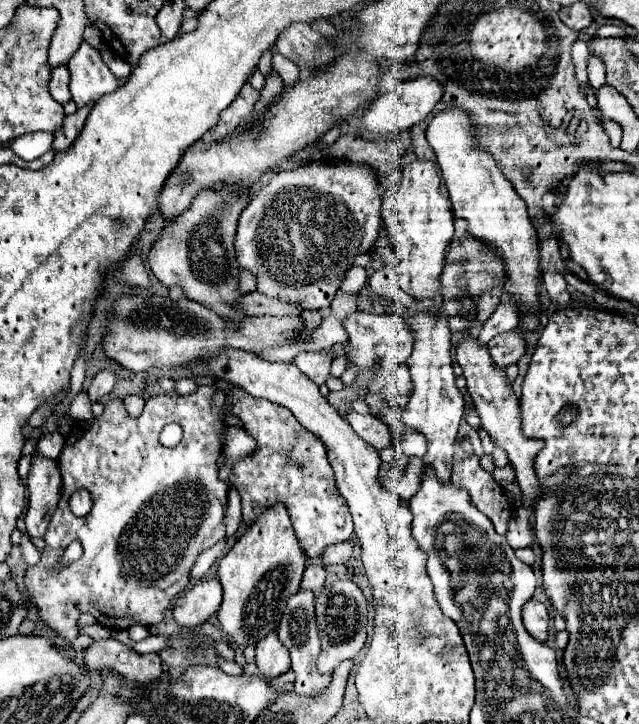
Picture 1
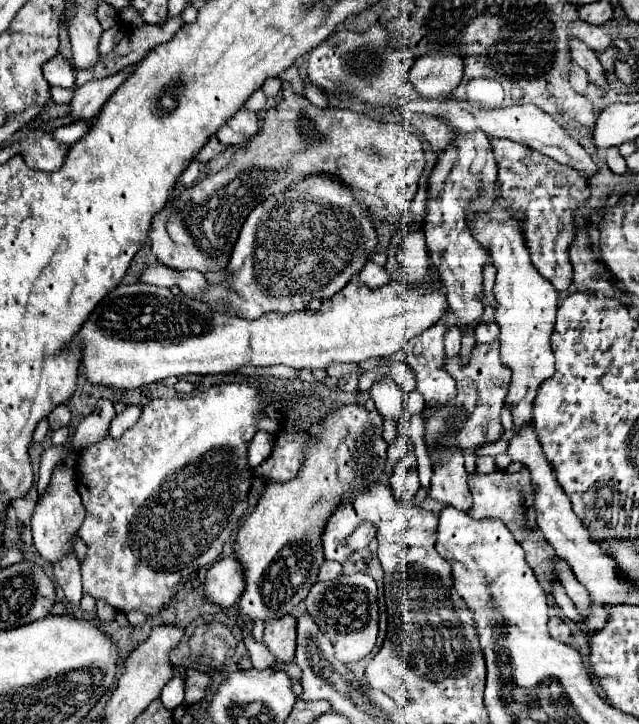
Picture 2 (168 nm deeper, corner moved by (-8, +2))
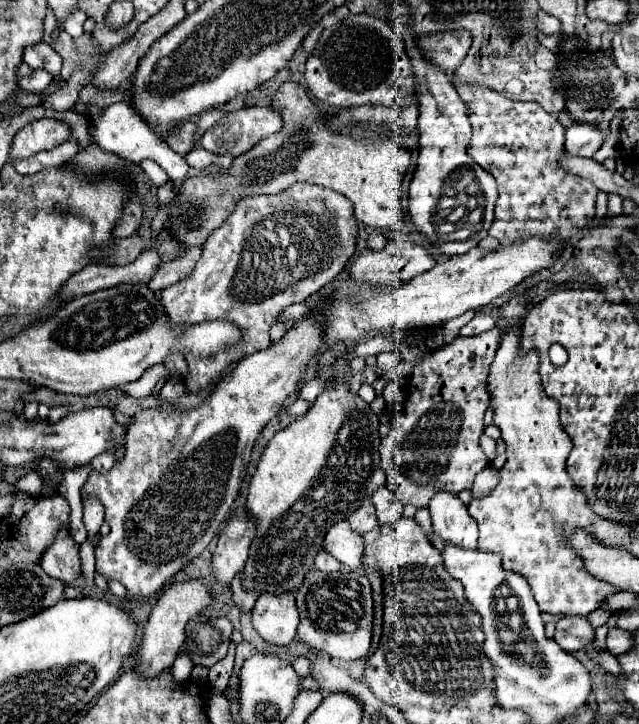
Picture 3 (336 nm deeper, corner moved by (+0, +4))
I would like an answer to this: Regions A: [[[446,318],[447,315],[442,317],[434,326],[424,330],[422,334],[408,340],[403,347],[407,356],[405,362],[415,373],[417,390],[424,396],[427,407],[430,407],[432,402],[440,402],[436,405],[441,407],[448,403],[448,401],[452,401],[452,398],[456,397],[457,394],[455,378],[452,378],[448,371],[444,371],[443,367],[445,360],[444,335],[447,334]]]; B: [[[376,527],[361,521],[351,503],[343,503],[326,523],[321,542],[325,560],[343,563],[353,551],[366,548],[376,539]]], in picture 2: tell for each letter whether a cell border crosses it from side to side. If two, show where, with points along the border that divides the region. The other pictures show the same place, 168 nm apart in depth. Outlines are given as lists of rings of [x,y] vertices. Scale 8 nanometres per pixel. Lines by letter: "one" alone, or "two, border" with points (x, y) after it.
A: one
B: two, border (361, 521), (346, 539), (347, 546), (352, 551)

